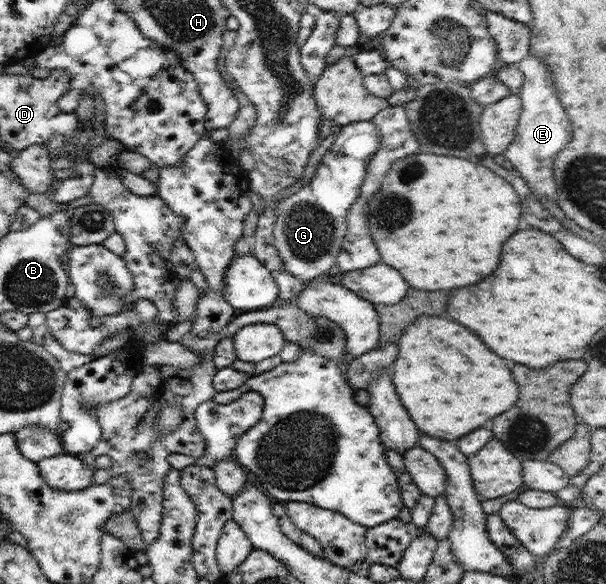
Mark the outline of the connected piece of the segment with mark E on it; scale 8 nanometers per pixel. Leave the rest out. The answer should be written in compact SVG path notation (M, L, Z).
M530 54L518 63L518 67L524 78L523 86L518 93L521 98L522 112L519 116L515 139L503 154L517 167L517 171L521 173L521 177L527 181L527 185L533 189L535 195L557 197L557 187L555 187L557 181L553 181L555 175L551 171L553 171L555 157L571 141L571 121L559 103L559 97L553 87L551 71L547 69L544 61L539 60L539 56Z

